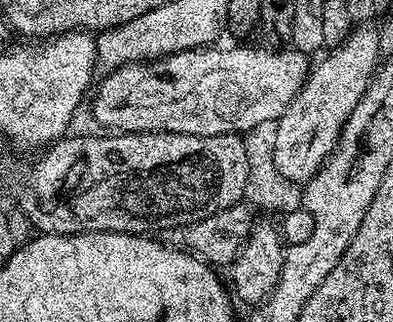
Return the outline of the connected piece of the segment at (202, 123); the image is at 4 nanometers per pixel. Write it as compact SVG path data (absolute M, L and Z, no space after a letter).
M209 45L174 52L151 61L127 63L103 76L92 99L92 115L112 133L169 131L187 135L234 135L263 123L275 124L308 82L309 56L303 51L267 51L264 47Z

